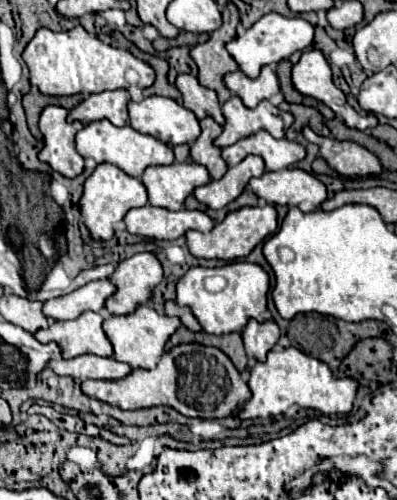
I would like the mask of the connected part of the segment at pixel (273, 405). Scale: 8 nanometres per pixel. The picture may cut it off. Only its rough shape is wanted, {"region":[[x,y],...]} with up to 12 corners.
{"region":[[297,348],[249,370],[239,418],[349,412],[357,382]]}

